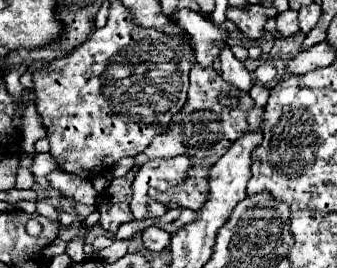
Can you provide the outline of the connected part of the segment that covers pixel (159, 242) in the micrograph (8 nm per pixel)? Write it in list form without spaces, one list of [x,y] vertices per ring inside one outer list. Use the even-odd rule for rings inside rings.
[[[147,227],[143,231],[143,243],[151,251],[163,251],[169,245],[169,239],[171,235],[159,227]]]

